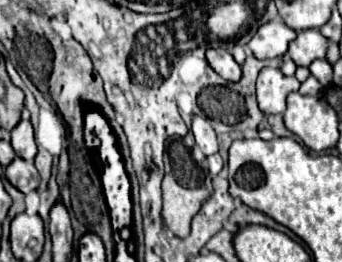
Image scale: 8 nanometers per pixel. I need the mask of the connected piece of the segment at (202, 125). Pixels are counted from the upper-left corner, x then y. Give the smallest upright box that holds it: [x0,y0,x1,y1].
[192,116,218,156]

